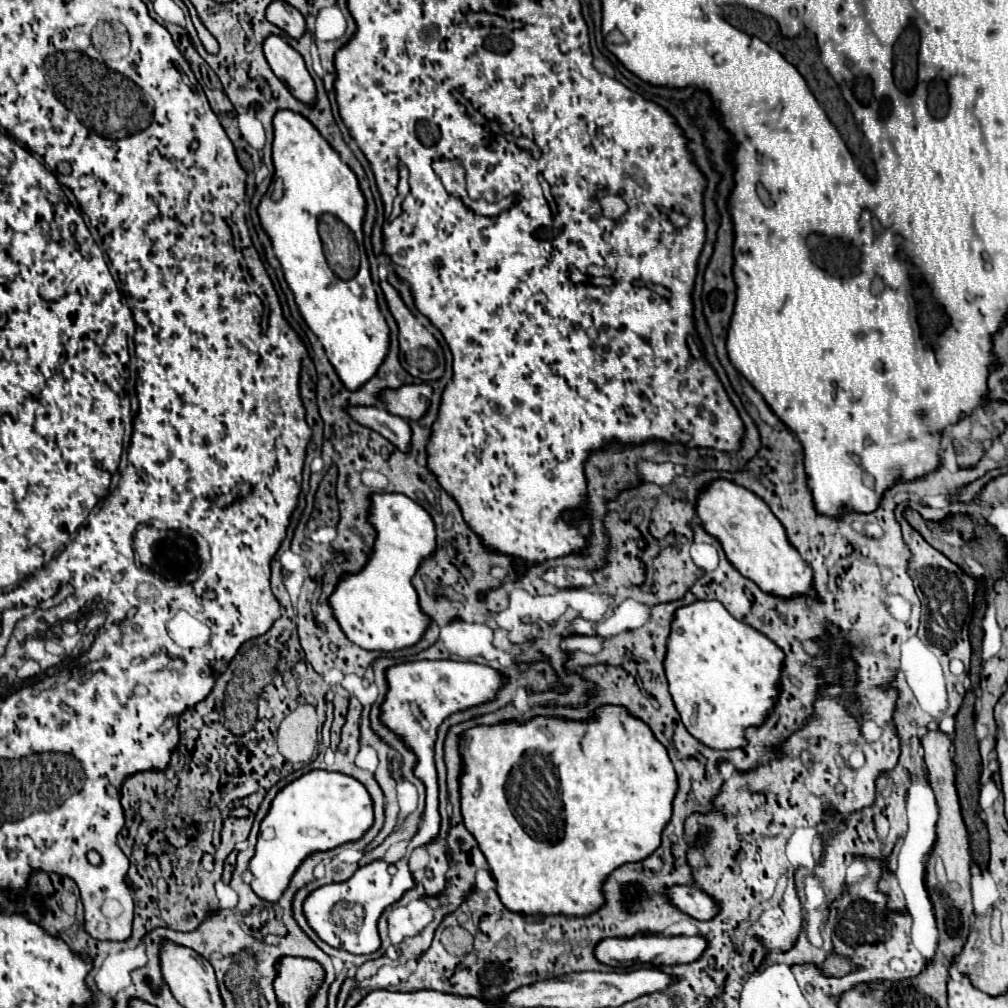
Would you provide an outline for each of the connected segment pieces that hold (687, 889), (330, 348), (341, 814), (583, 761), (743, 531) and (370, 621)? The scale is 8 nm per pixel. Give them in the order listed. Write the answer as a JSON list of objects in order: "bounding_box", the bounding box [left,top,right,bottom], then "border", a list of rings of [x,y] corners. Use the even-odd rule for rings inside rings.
[{"bounding_box":[666,886,720,920],"border":[[[674,886],[666,892],[676,908],[696,920],[712,920],[720,912],[718,902],[714,902],[714,898],[704,894],[704,890],[700,890],[698,886]]]},{"bounding_box":[258,110,390,392],"border":[[[280,110],[274,116],[272,160],[276,174],[282,178],[284,196],[278,202],[270,198],[260,202],[258,214],[262,228],[272,240],[274,254],[304,322],[322,342],[342,384],[356,392],[376,376],[390,348],[390,328],[378,306],[378,296],[370,276],[370,262],[364,248],[364,194],[358,188],[356,174],[342,162],[336,150],[328,146],[328,142],[304,116],[292,110]],[[326,212],[344,220],[360,247],[360,272],[352,282],[336,280],[326,264],[322,240],[318,236],[318,220]]]},{"bounding_box":[250,770,374,902],"border":[[[312,770],[292,784],[284,786],[278,796],[274,798],[268,816],[260,824],[260,836],[256,844],[256,854],[250,860],[250,872],[254,876],[252,880],[252,890],[256,892],[258,898],[266,902],[278,902],[284,890],[288,888],[294,872],[298,866],[312,856],[314,852],[326,852],[332,850],[340,844],[346,842],[356,842],[360,840],[374,824],[374,806],[368,790],[364,788],[362,782],[358,782],[352,776],[340,774],[340,772],[326,772],[326,770]]]},{"bounding_box":[460,706,676,916],"border":[[[606,706],[598,712],[596,718],[588,722],[574,722],[574,720],[554,720],[546,716],[538,716],[526,724],[496,724],[496,726],[476,726],[470,730],[470,750],[462,750],[464,758],[464,774],[460,778],[460,796],[462,796],[462,816],[468,832],[476,838],[482,854],[486,856],[492,876],[496,880],[496,892],[502,900],[502,904],[522,916],[588,916],[600,906],[604,906],[604,894],[602,894],[602,884],[606,878],[622,864],[628,862],[642,862],[644,858],[652,856],[662,842],[662,830],[672,818],[672,798],[676,796],[676,774],[674,766],[668,758],[666,748],[654,738],[652,730],[638,718],[630,716],[622,706]]]},{"bounding_box":[696,480,818,598],"border":[[[716,480],[700,494],[696,512],[704,530],[720,540],[734,568],[752,582],[756,582],[764,592],[776,594],[776,598],[818,598],[814,590],[814,574],[810,564],[790,544],[782,522],[772,514],[768,504],[754,492],[728,480]]]},{"bounding_box":[330,494,436,652],"border":[[[374,494],[372,496],[372,506],[370,506],[370,522],[376,528],[376,544],[374,552],[364,566],[362,572],[354,576],[344,576],[340,584],[336,586],[334,594],[330,596],[330,606],[334,610],[336,620],[340,622],[344,634],[348,640],[358,644],[364,650],[378,650],[378,652],[396,652],[402,648],[414,646],[430,626],[430,616],[422,612],[418,594],[412,586],[412,578],[420,564],[430,558],[436,552],[436,526],[432,522],[432,516],[414,500],[410,500],[404,494]]]}]

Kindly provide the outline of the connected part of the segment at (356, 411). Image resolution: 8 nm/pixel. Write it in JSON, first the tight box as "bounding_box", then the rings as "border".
{"bounding_box":[348,406,412,450],"border":[[[360,406],[360,408],[350,408],[348,412],[362,426],[368,426],[378,434],[382,434],[384,438],[388,438],[398,450],[410,450],[412,430],[404,418],[394,416],[388,410],[378,406],[370,406],[370,408]]]}

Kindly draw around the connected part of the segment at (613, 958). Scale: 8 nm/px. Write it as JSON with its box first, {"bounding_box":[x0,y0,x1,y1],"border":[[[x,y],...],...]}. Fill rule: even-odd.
{"bounding_box":[596,936,708,968],"border":[[[630,936],[630,938],[606,938],[596,946],[596,958],[614,968],[626,968],[636,962],[660,964],[684,964],[694,962],[708,948],[704,936]]]}

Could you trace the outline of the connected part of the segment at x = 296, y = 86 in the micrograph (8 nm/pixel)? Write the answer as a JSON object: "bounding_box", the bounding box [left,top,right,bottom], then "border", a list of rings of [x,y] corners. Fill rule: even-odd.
{"bounding_box":[264,36,316,106],"border":[[[280,36],[266,38],[264,54],[266,54],[270,68],[282,82],[286,82],[292,96],[312,106],[312,102],[316,102],[316,86],[304,64],[304,58],[290,44],[286,44]]]}

